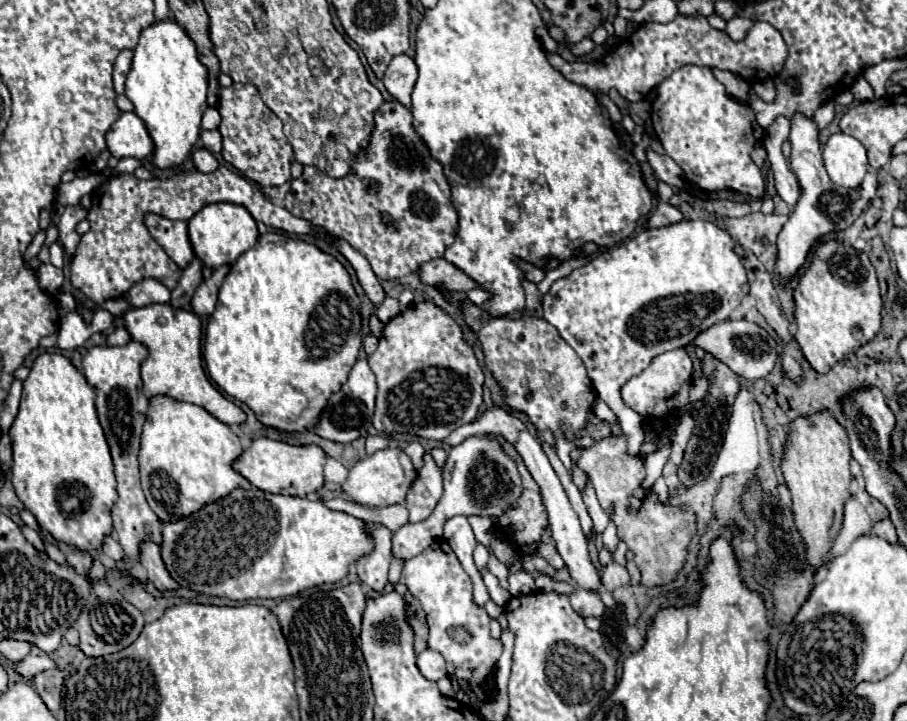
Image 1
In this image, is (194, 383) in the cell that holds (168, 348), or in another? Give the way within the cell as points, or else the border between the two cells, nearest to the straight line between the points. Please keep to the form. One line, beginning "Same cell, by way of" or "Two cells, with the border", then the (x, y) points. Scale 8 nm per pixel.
Same cell, by way of (181, 364)

